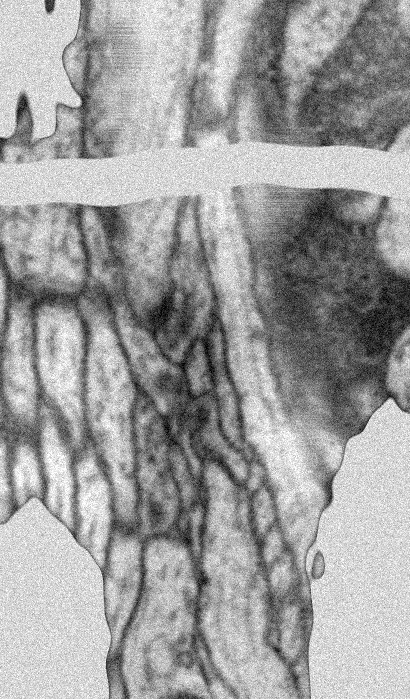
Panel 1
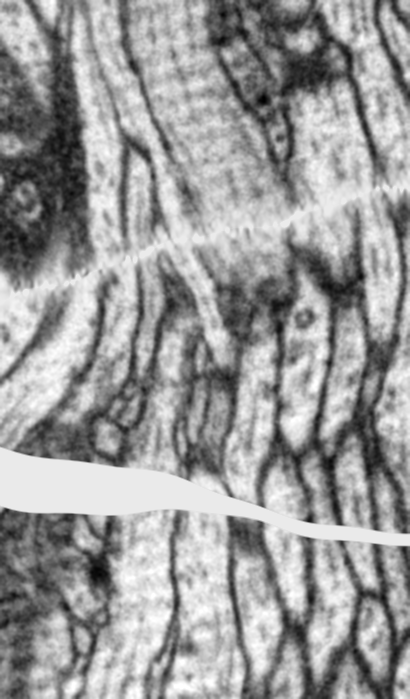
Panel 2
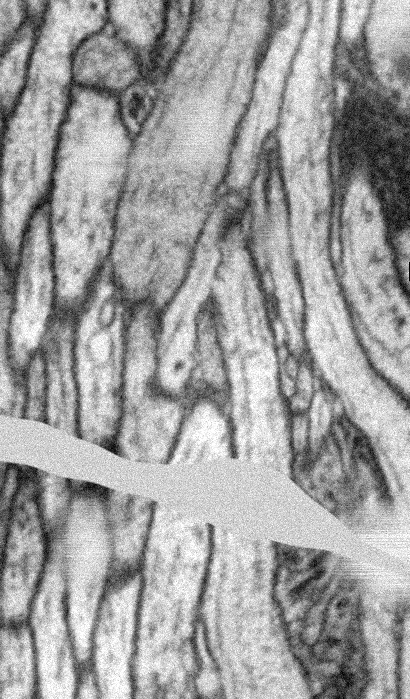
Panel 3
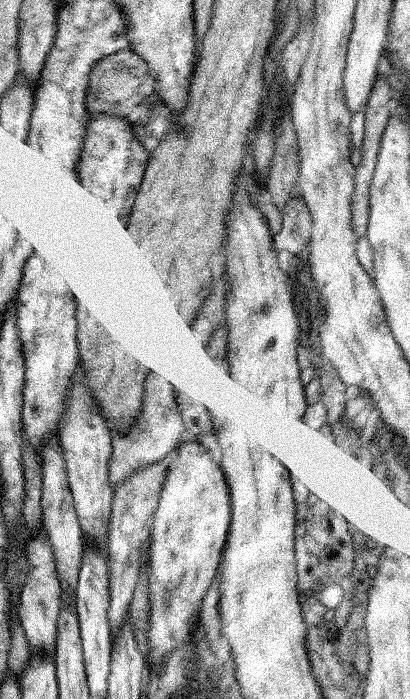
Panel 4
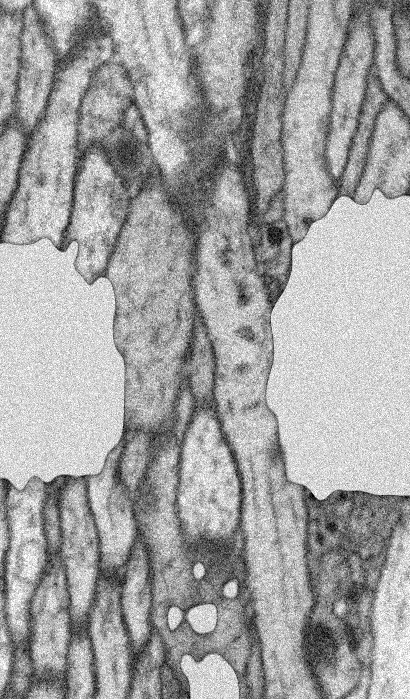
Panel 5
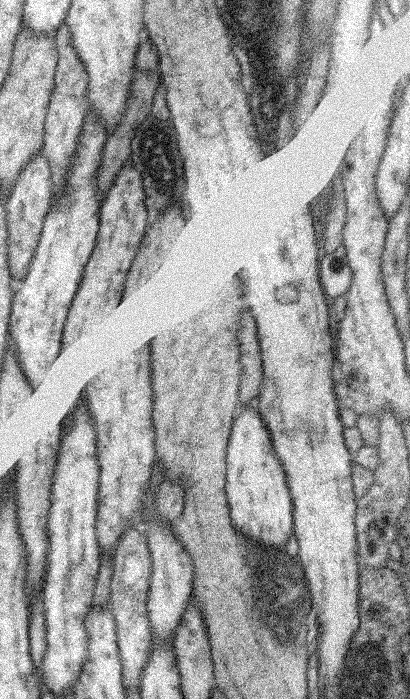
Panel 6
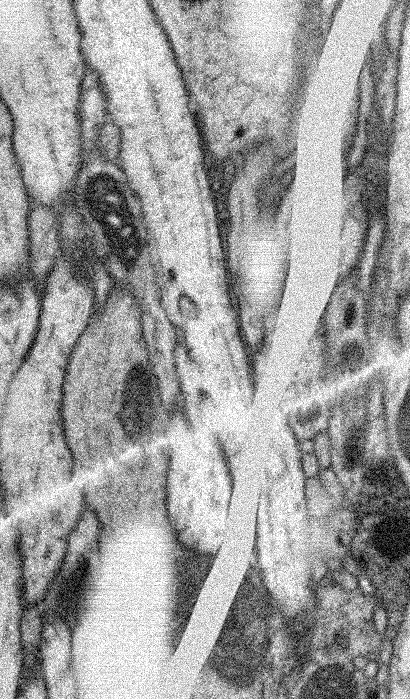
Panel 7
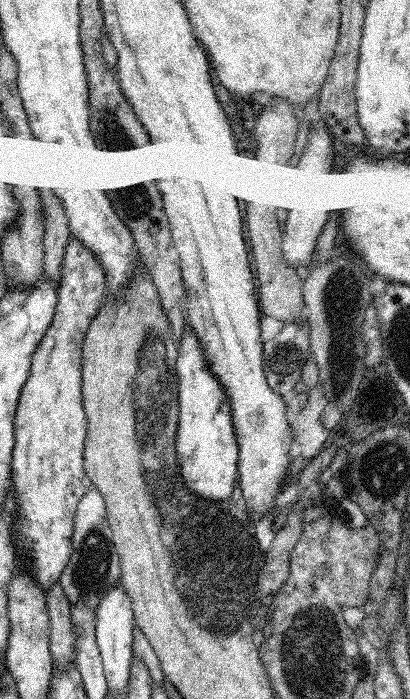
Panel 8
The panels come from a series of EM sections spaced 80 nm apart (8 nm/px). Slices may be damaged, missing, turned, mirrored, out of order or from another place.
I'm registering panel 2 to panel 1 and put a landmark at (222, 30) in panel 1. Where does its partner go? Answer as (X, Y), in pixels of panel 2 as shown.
(112, 33)

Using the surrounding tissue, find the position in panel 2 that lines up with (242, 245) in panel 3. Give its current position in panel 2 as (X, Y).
(166, 272)

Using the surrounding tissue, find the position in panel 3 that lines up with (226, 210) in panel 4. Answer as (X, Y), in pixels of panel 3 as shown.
(208, 199)

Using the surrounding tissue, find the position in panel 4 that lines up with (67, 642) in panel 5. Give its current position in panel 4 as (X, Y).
(62, 649)

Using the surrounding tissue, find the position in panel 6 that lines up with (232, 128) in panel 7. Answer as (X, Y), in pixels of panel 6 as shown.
(283, 74)

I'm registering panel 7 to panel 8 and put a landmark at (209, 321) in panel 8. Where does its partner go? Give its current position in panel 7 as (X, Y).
(197, 360)

